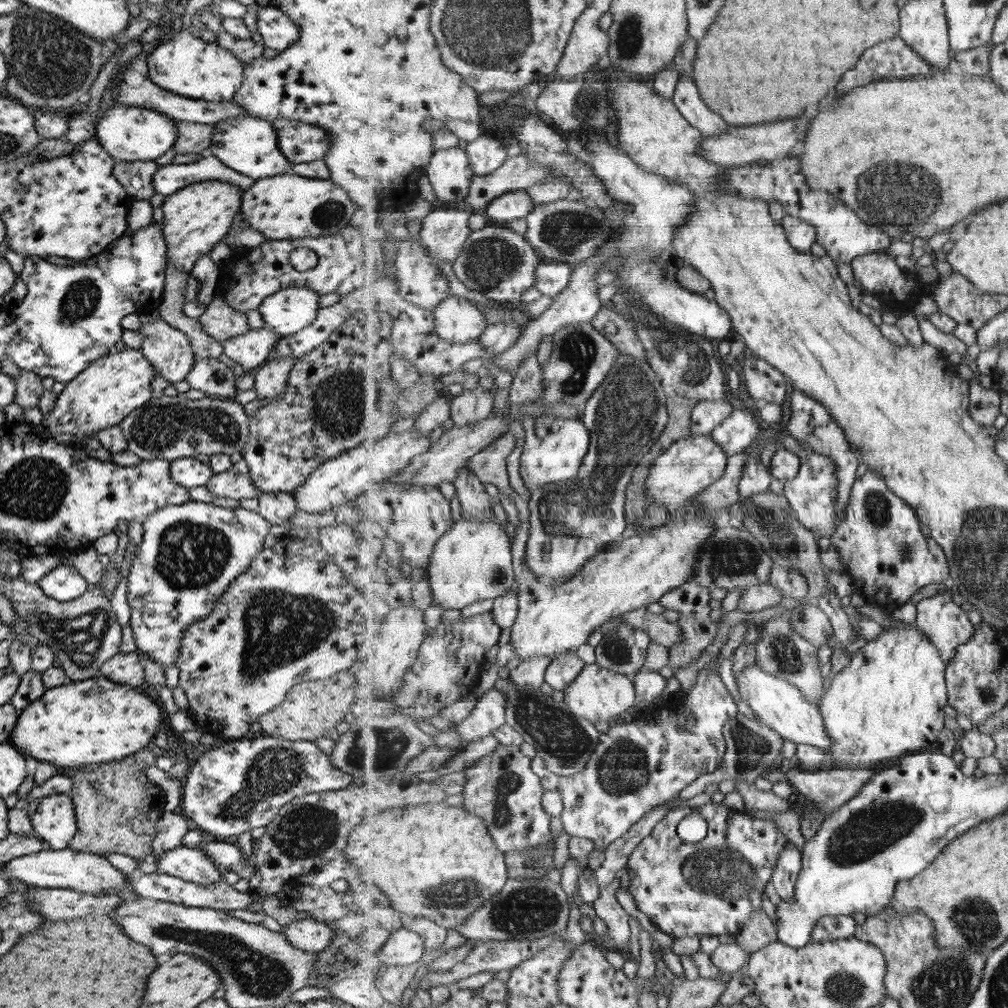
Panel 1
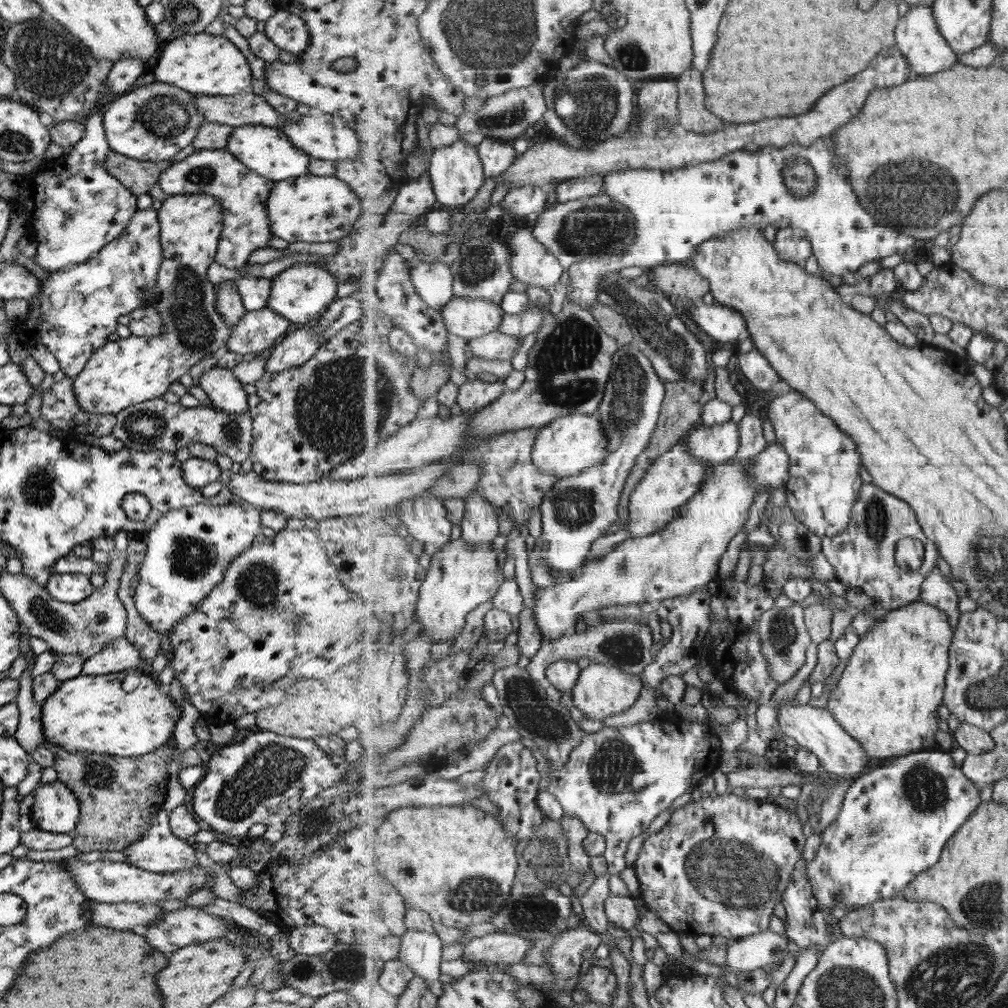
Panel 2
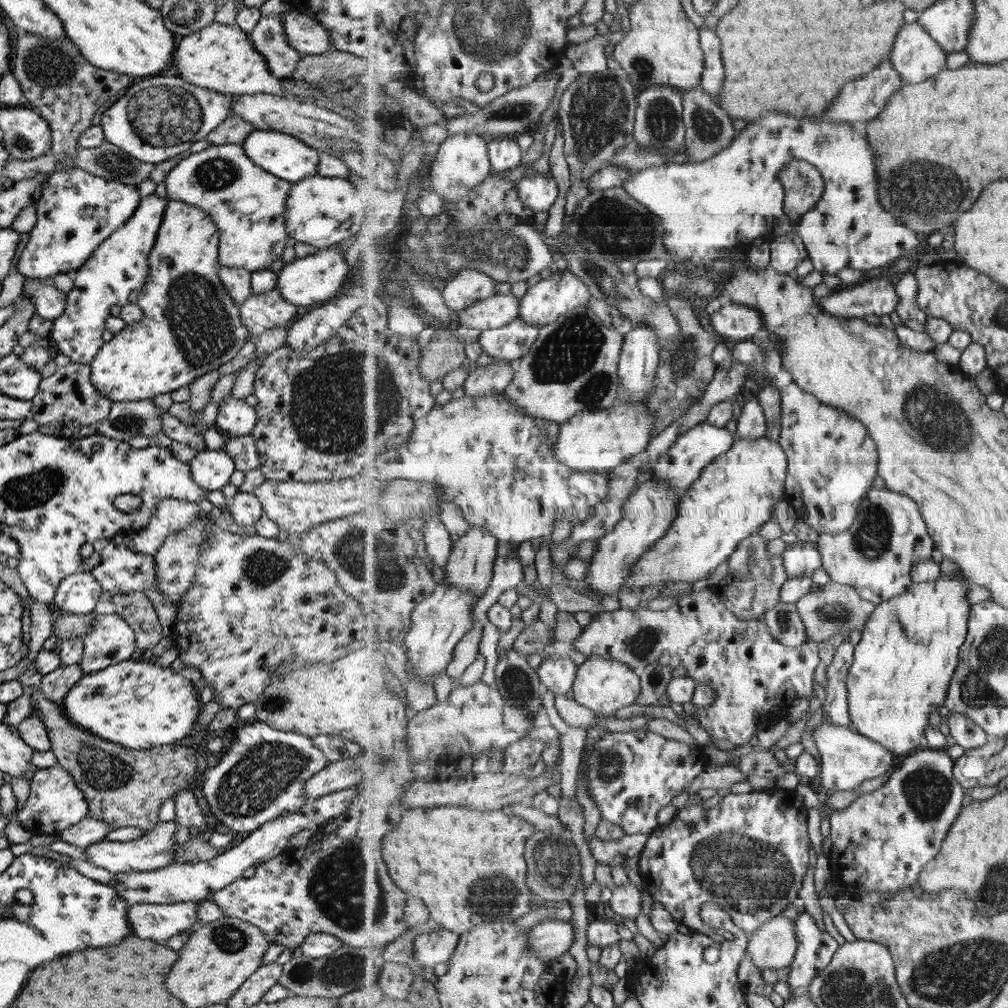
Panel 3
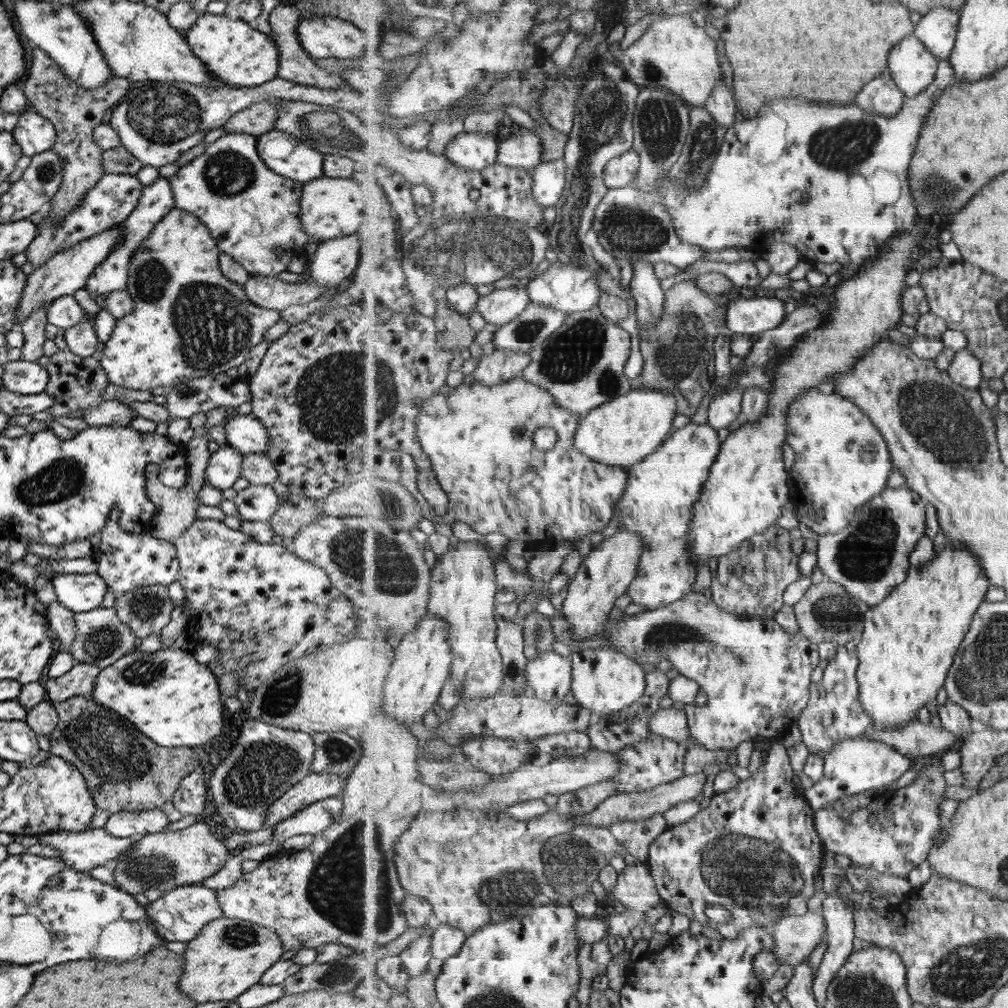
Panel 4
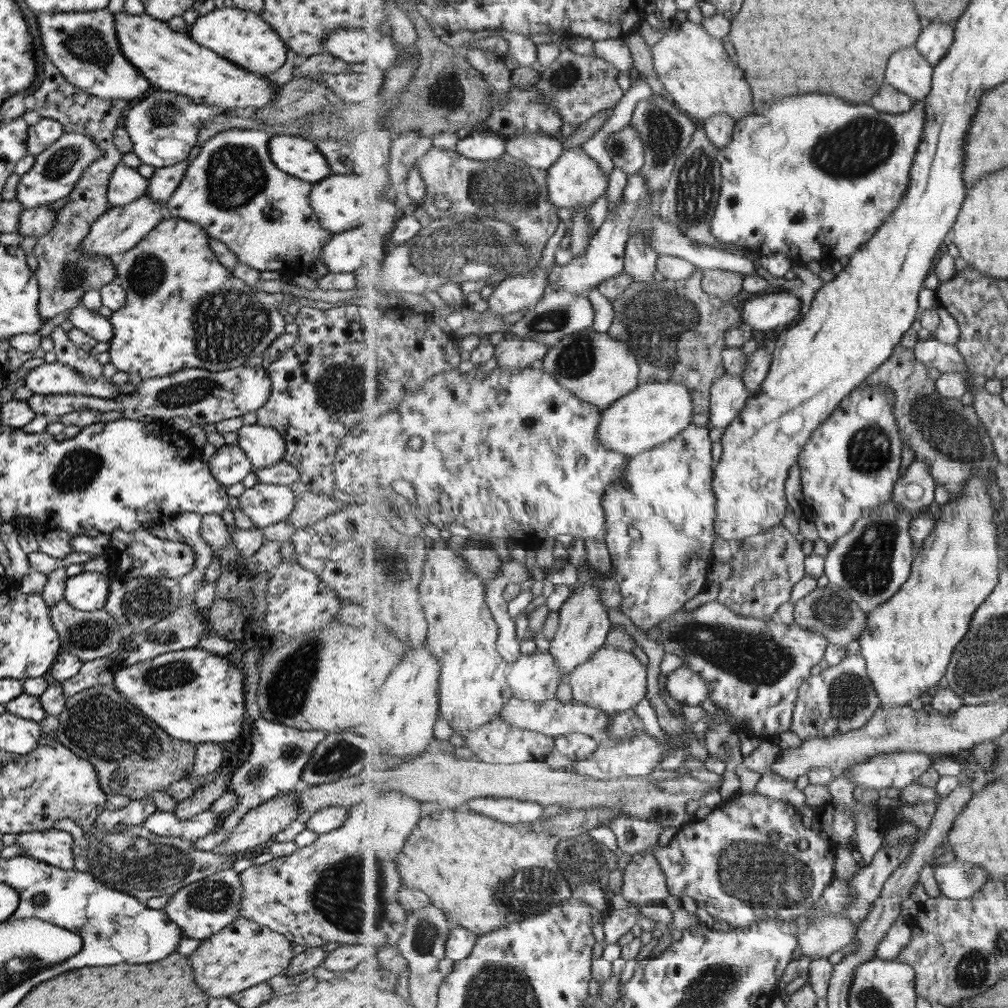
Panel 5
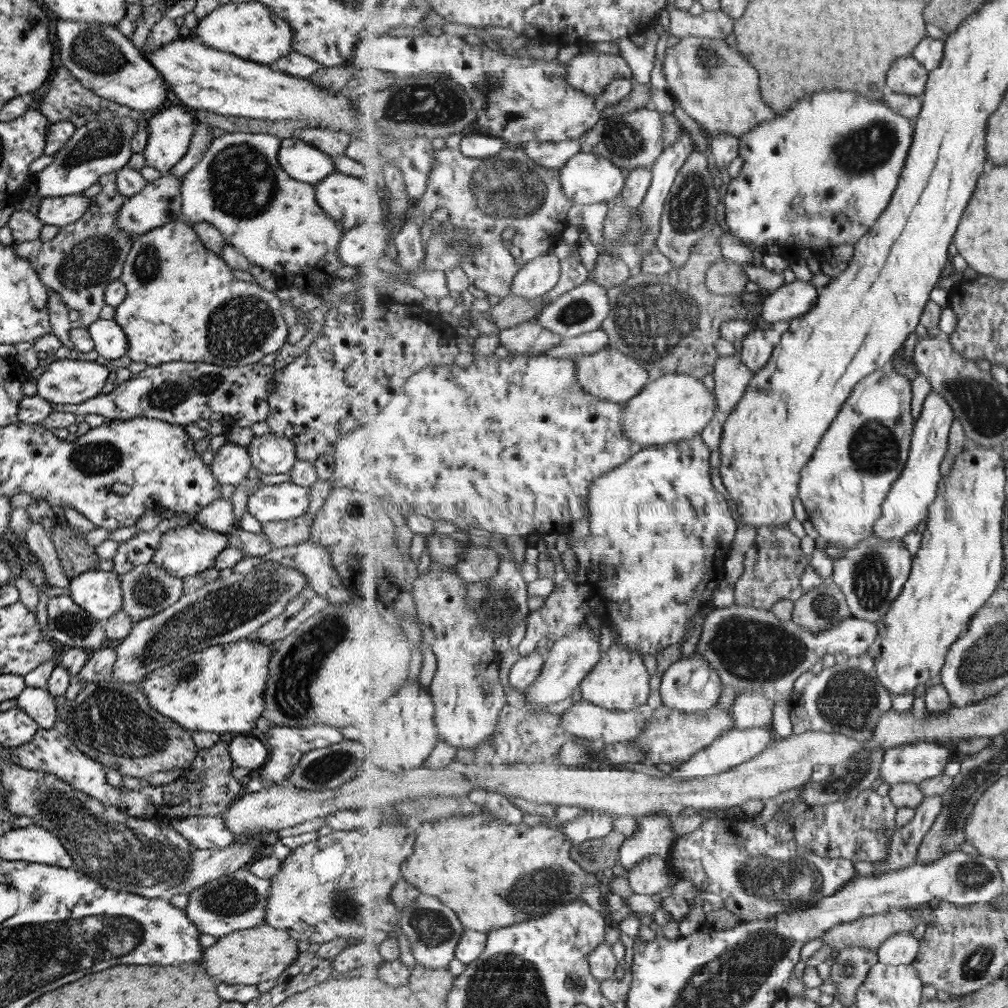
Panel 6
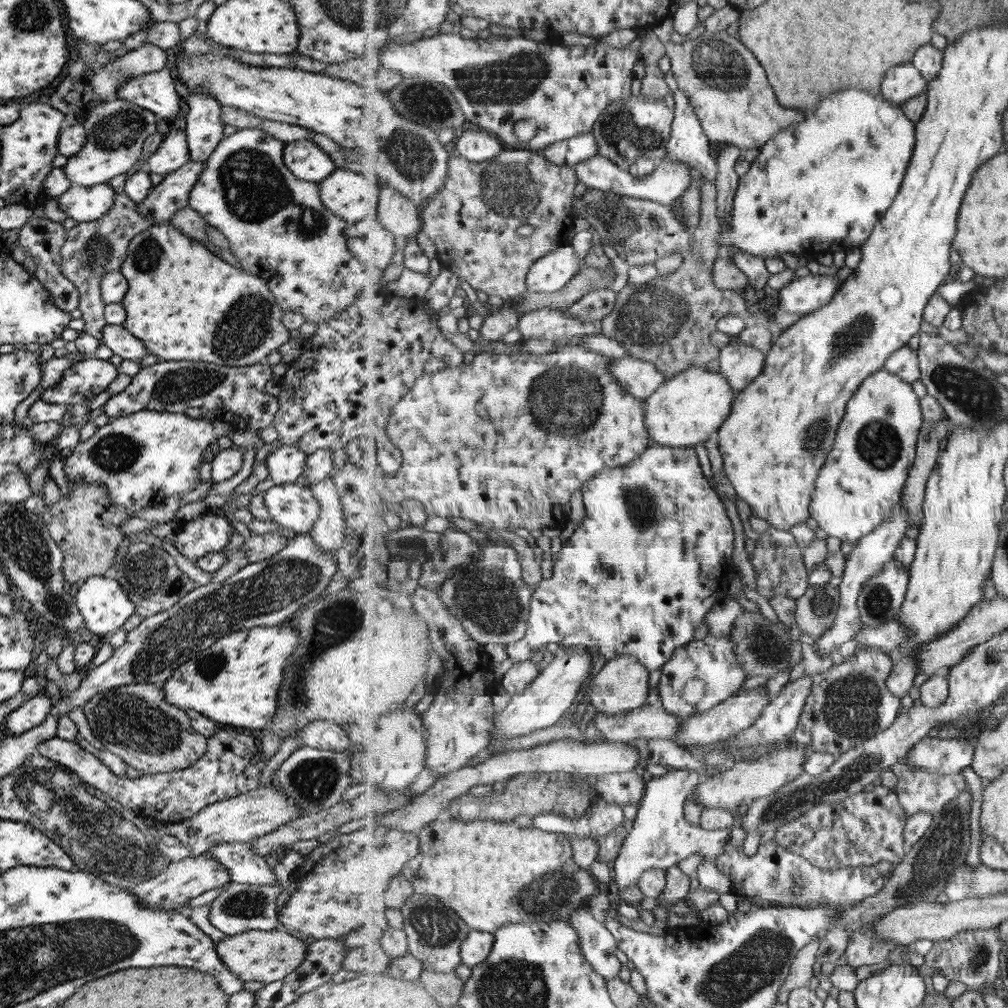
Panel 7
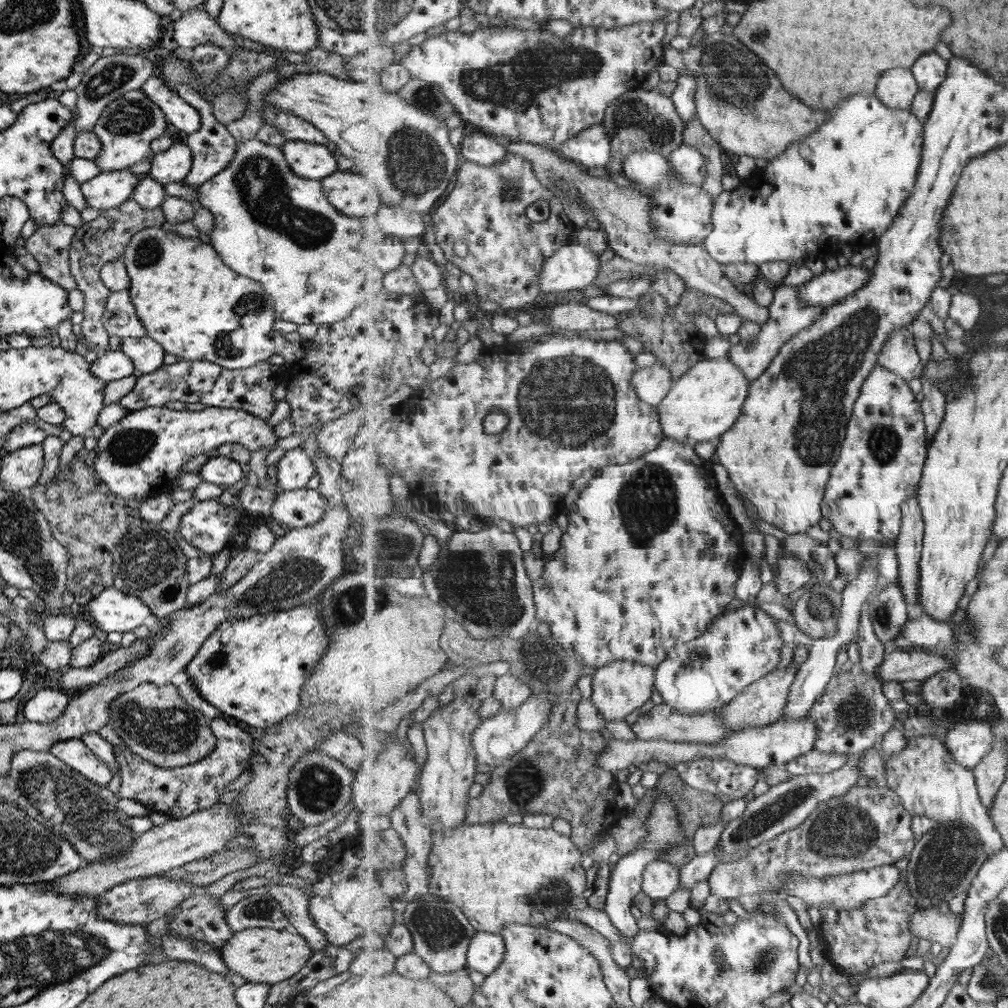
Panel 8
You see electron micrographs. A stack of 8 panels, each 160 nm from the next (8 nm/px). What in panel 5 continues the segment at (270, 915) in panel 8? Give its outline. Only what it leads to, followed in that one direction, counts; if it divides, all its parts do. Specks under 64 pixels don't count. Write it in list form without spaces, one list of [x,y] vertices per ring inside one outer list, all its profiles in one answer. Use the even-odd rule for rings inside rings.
[[[226,869],[176,890],[169,895],[167,904],[162,910],[167,918],[179,927],[183,938],[201,940],[213,934],[213,931],[221,930],[231,924],[233,920],[241,917],[239,900],[241,900],[239,874],[233,872],[232,869]]]

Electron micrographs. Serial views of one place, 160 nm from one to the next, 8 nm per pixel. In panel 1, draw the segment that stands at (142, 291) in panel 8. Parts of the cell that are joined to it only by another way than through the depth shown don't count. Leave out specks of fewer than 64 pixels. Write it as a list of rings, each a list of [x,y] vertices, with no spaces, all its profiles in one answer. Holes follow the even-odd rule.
[[[218,180],[199,181],[177,190],[173,194],[164,197],[160,206],[163,215],[162,237],[166,242],[166,254],[173,263],[173,266],[184,275],[189,276],[190,270],[197,257],[201,254],[208,254],[214,244],[223,241],[230,230],[234,216],[240,207],[240,190],[231,183]],[[140,349],[112,350],[91,362],[65,384],[51,412],[43,415],[39,429],[47,435],[67,433],[73,437],[89,438],[93,433],[119,425],[121,419],[153,397],[150,385],[156,377],[155,368],[149,365]]]

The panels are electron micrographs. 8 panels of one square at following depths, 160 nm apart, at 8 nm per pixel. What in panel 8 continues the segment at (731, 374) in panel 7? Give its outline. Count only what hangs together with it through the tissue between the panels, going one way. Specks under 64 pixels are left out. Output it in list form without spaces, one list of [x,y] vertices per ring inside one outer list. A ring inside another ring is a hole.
[[[779,284],[779,288],[775,290],[773,302],[769,306],[769,320],[762,324],[758,338],[740,340],[736,345],[730,347],[727,358],[733,362],[733,365],[741,368],[745,377],[753,382],[768,371],[783,345],[793,339],[797,333],[809,328],[821,316],[821,313],[824,313],[825,309],[825,306],[804,304],[804,300],[800,298],[800,286]]]

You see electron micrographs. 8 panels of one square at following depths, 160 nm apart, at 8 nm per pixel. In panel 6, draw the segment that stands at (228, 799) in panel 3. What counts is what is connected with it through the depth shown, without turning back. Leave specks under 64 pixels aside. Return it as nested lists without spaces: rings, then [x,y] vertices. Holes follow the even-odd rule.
[[[325,724],[311,725],[308,727],[291,728],[290,726],[270,725],[267,732],[261,735],[261,739],[269,745],[268,758],[252,774],[261,780],[264,785],[281,784],[283,780],[288,780],[293,767],[299,762],[299,759],[314,748],[324,747],[343,740],[345,731],[337,727],[327,726]]]

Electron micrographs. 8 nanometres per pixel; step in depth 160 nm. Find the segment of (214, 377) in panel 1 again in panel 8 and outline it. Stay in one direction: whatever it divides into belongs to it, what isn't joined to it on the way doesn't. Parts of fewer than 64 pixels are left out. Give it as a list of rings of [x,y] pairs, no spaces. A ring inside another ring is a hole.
[[[303,448],[287,450],[274,464],[276,482],[281,491],[292,491],[305,487],[311,476],[317,472],[309,453]]]

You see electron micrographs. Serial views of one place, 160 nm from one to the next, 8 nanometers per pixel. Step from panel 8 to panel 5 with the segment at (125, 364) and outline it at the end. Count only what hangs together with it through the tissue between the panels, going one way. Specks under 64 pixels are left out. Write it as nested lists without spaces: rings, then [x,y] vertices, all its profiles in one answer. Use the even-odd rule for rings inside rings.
[[[56,361],[31,368],[24,379],[22,386],[41,396],[63,394],[107,400],[117,399],[120,394],[116,385],[111,384],[110,380],[106,380],[103,376],[97,379],[85,379],[77,371],[73,371],[73,368],[59,365]]]

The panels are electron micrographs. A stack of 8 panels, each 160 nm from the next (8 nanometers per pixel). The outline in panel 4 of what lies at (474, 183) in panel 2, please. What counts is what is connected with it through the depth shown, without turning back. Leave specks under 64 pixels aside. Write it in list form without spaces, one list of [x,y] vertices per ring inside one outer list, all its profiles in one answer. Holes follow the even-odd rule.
[[[463,131],[447,145],[445,155],[453,165],[480,174],[498,163],[499,143],[495,134]]]

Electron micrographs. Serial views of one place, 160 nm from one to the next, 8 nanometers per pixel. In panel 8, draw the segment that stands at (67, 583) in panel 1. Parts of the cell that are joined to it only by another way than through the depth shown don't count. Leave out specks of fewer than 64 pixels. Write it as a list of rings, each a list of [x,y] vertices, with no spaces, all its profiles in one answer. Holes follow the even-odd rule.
[[[102,587],[101,592],[91,595],[86,604],[81,604],[82,608],[89,614],[89,620],[97,628],[100,634],[108,632],[129,632],[133,628],[143,624],[147,616],[153,615],[146,604],[143,604],[137,597],[123,594],[121,590],[115,587]]]

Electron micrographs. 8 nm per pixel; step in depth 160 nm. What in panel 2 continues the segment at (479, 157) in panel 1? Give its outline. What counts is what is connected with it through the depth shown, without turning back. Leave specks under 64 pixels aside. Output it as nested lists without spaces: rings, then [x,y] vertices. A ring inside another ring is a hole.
[[[485,138],[479,146],[483,167],[487,177],[503,175],[514,164],[518,157],[517,150],[513,148],[511,141],[507,143],[495,142],[491,138]]]

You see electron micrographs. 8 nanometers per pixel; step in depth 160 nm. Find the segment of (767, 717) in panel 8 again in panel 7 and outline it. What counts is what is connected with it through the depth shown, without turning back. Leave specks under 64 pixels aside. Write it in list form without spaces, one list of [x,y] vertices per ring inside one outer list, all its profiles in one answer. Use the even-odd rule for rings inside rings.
[[[766,685],[756,687],[749,691],[740,691],[735,696],[723,701],[704,713],[697,713],[684,720],[674,740],[683,746],[704,746],[726,741],[733,735],[748,729],[758,721],[764,713],[764,708],[771,702],[766,694]]]

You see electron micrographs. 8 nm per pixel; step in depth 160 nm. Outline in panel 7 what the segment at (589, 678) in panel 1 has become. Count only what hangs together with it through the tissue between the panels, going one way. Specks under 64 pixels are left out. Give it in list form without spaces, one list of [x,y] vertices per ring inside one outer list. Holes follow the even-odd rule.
[[[620,655],[605,662],[602,669],[590,680],[588,696],[596,710],[608,715],[620,715],[647,704],[649,698],[648,666],[639,662],[634,656]]]

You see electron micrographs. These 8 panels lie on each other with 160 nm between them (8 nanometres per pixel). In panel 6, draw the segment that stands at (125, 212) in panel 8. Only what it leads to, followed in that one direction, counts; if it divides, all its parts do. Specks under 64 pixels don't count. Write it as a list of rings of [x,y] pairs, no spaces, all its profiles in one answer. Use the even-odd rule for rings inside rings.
[[[107,172],[107,174],[101,175],[96,183],[99,184],[101,190],[90,198],[86,211],[75,222],[60,227],[51,240],[42,242],[33,262],[33,267],[41,284],[46,289],[56,292],[60,301],[69,310],[75,310],[76,316],[86,325],[99,319],[99,309],[104,305],[103,291],[109,282],[113,282],[120,277],[122,262],[125,260],[127,251],[134,240],[130,234],[118,230],[114,223],[117,211],[125,198],[116,191],[115,173]]]

